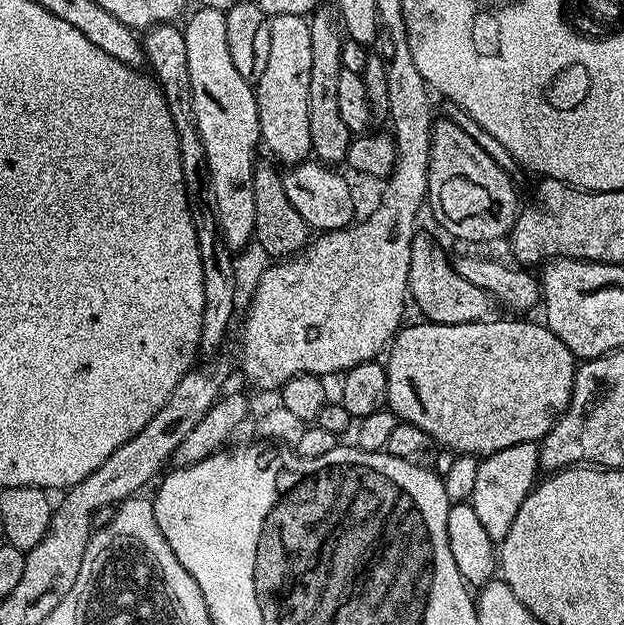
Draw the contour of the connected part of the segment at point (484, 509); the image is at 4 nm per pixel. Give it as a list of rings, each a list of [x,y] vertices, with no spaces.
[[[535,442],[511,444],[511,448],[486,454],[480,459],[471,505],[475,508],[487,536],[491,536],[494,543],[500,544],[507,536],[507,532],[511,532],[515,512],[519,512],[523,500],[527,500],[538,481],[540,464],[541,452],[538,443]]]

